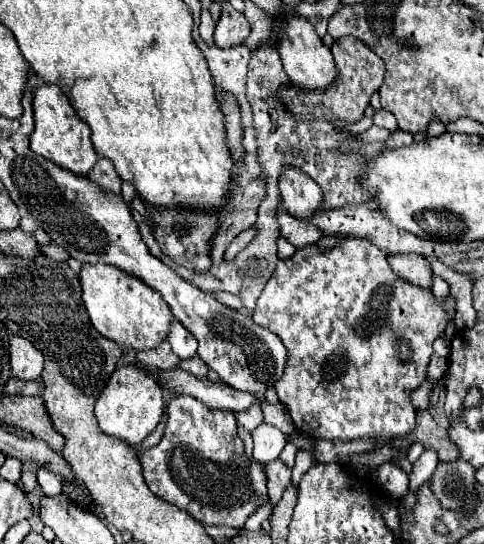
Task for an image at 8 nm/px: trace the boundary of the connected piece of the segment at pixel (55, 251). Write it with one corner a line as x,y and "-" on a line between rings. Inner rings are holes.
37,243
37,249
43,253
43,255
47,255
47,257
51,257
51,259
55,259
55,261
67,261
69,259
69,255
67,255
67,251
61,247
61,245
57,245
57,243
49,243
49,245
39,245

